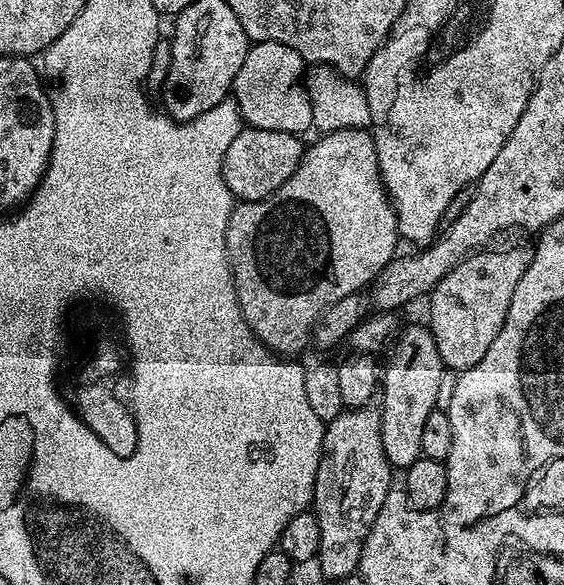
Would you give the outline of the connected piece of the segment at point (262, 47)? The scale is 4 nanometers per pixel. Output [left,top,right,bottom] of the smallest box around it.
[232,42,314,136]

